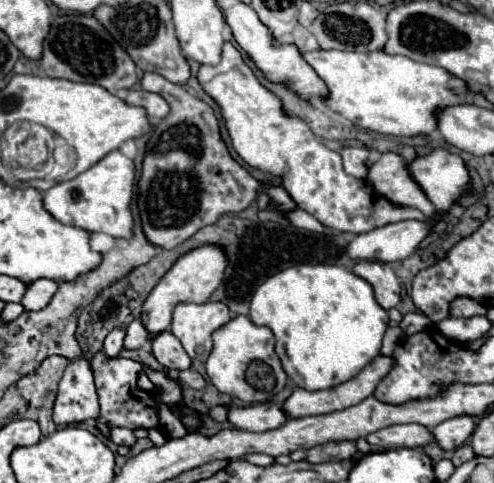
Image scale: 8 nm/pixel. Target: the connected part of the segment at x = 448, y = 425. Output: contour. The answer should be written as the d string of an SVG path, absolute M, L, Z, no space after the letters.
M455 416L435 426L433 436L443 450L455 450L467 442L473 430L475 430L475 422L471 416Z

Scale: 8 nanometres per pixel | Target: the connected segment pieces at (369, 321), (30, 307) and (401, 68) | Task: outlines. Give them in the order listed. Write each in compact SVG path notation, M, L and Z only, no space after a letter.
M295 264L267 278L256 288L249 303L249 318L257 326L267 326L275 334L275 352L287 376L305 390L325 390L355 378L381 350L381 340L389 324L387 312L377 304L373 288L337 264Z
M47 278L35 280L35 282L27 288L21 304L23 304L23 308L25 308L27 312L43 310L43 308L51 302L51 298L53 298L55 292L57 292L57 284L55 284L53 280L47 280Z
M317 50L303 54L313 70L325 80L329 98L323 102L361 128L389 136L419 136L437 130L437 112L463 104L469 88L465 80L449 74L445 68L415 62L407 56L377 52L341 52Z

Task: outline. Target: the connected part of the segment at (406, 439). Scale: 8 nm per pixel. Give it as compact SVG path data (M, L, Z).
M397 424L397 426L387 426L383 430L377 430L369 434L365 440L371 446L381 446L381 448L417 448L425 446L431 440L431 432L421 426L421 424Z

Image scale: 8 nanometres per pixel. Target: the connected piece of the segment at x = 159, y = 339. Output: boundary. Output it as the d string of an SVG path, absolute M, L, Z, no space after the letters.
M161 332L159 336L155 336L151 342L151 352L167 370L191 368L189 354L171 332Z

